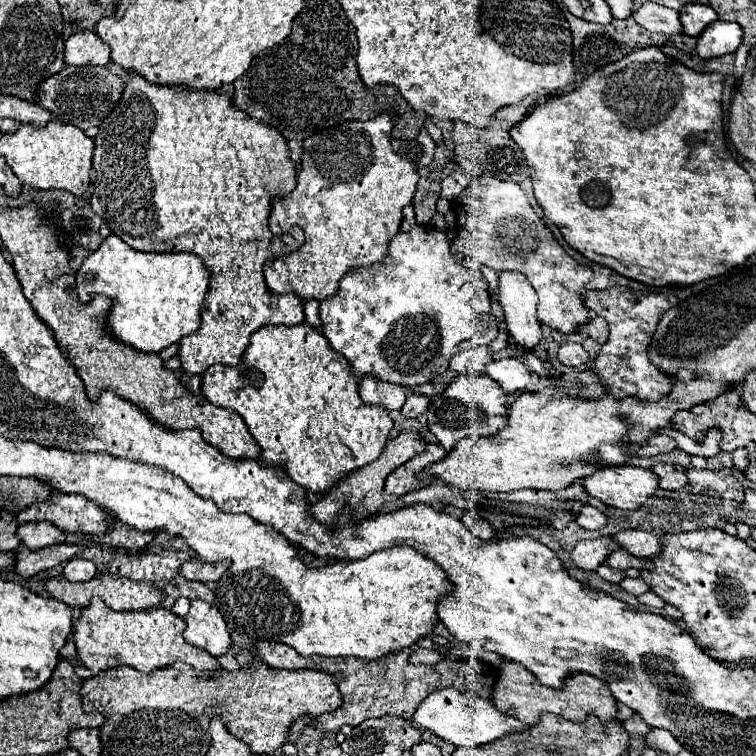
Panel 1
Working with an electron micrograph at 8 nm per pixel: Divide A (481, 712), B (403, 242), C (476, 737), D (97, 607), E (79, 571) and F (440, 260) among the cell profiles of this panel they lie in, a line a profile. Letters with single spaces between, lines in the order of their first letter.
A C
B F
D
E

